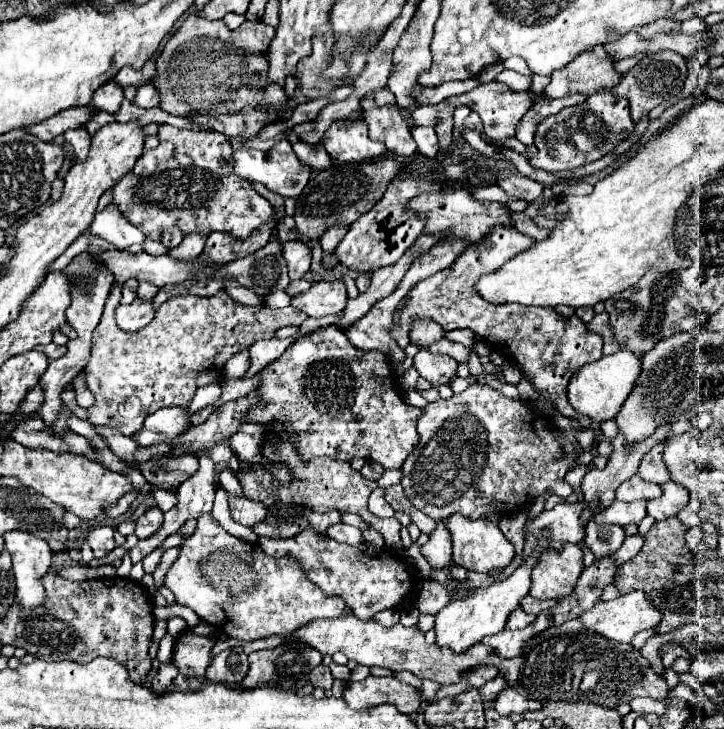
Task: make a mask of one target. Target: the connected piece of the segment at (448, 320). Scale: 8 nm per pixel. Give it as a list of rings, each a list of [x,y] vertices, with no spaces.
[[[502,225],[492,227],[492,231],[484,235],[484,239],[476,241],[448,269],[420,281],[410,291],[404,307],[400,309],[400,317],[390,327],[390,335],[404,349],[408,345],[408,335],[414,321],[434,321],[444,331],[470,329],[480,341],[488,343],[490,347],[496,345],[496,349],[502,355],[512,357],[522,367],[522,371],[530,375],[532,383],[540,391],[550,395],[558,413],[573,418],[575,411],[567,398],[570,377],[582,365],[598,361],[602,357],[602,337],[588,331],[586,325],[576,315],[564,319],[554,309],[544,309],[544,307],[492,305],[484,301],[480,295],[472,293],[470,289],[480,275],[500,269],[502,263],[512,259],[516,253],[520,253],[518,247],[528,249],[532,247],[532,243],[534,239],[522,235],[516,227],[502,227]]]

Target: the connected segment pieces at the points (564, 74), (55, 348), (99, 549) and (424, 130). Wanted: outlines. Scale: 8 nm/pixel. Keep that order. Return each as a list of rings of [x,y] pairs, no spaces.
[[[602,45],[582,51],[568,67],[552,75],[552,83],[544,89],[548,99],[562,99],[570,93],[592,95],[598,87],[614,87],[620,83],[620,75],[612,69],[614,63],[606,55]]]
[[[48,343],[48,345],[38,345],[36,351],[42,351],[48,359],[58,359],[60,355],[64,355],[66,345],[56,345],[56,343]]]
[[[98,527],[98,529],[88,533],[86,541],[92,547],[94,557],[102,559],[104,555],[108,555],[116,547],[116,543],[114,543],[114,527]]]
[[[414,127],[412,129],[412,137],[418,145],[418,153],[422,157],[434,159],[438,153],[438,141],[436,141],[436,133],[432,127]]]

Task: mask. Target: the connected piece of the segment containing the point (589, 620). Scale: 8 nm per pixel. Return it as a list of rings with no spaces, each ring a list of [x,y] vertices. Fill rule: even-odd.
[[[632,591],[628,595],[620,595],[612,601],[598,601],[596,607],[584,611],[584,615],[578,617],[586,629],[592,629],[594,633],[600,633],[606,639],[620,641],[620,643],[630,643],[632,637],[644,629],[652,629],[660,619],[662,613],[652,607],[652,603],[646,599],[642,591]]]

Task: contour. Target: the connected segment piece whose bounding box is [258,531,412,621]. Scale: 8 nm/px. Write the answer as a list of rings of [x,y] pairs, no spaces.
[[[302,531],[292,539],[260,537],[258,545],[270,557],[296,559],[312,583],[316,583],[326,595],[342,597],[346,601],[346,607],[362,621],[372,619],[378,611],[394,609],[412,591],[412,573],[408,565],[392,555],[386,547],[374,547],[366,541],[358,545],[346,545],[330,539],[326,533]]]

